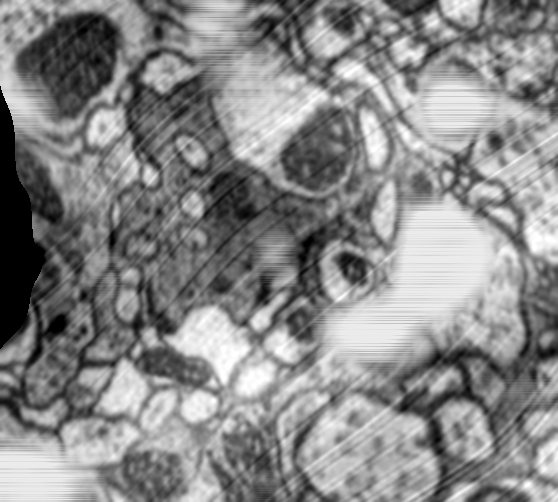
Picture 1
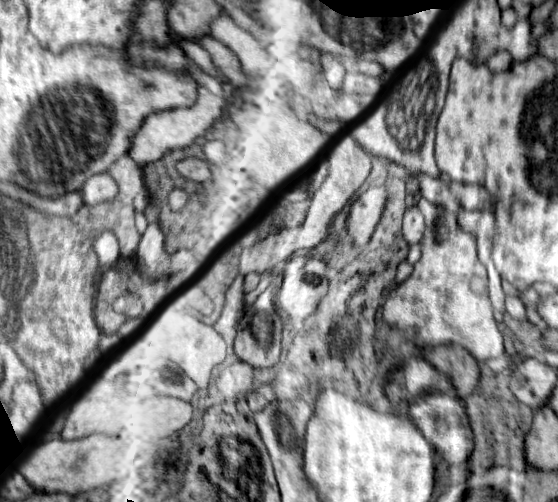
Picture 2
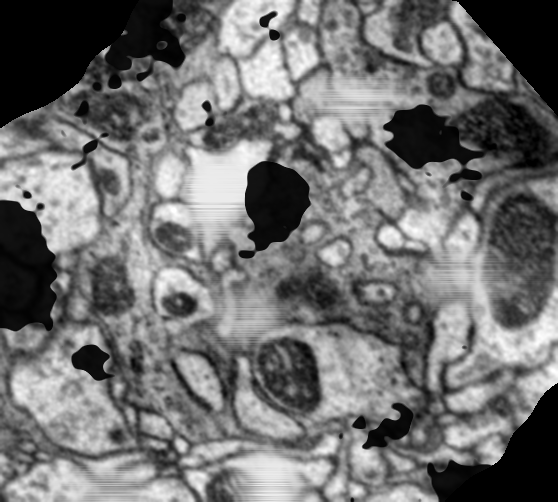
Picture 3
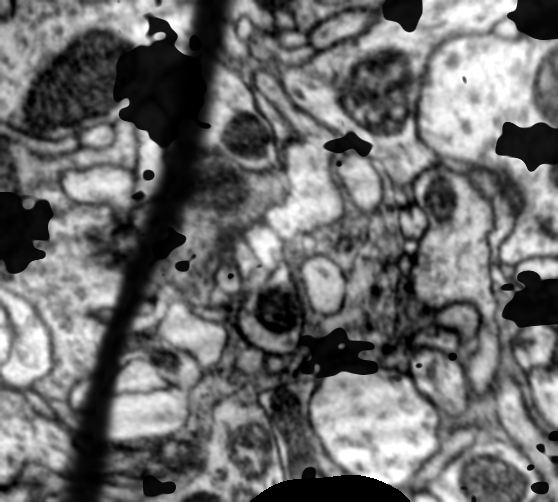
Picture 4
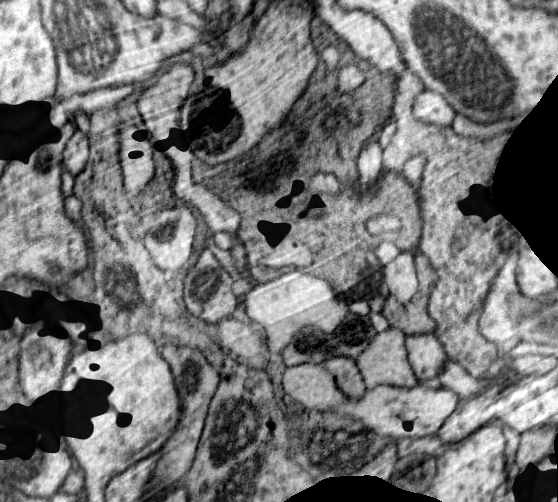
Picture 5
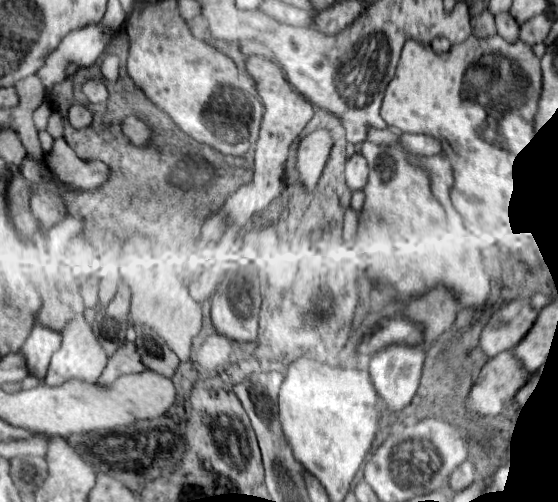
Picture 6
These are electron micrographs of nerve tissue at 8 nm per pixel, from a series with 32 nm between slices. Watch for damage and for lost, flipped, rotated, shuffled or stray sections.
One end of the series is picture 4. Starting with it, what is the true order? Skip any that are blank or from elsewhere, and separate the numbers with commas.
4, 6, 2, 5, 3, 1

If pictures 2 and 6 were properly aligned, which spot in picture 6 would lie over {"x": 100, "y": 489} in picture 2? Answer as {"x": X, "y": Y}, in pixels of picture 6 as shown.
{"x": 74, "y": 435}

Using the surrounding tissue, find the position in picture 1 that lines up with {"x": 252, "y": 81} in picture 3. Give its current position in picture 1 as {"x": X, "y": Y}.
{"x": 141, "y": 392}

